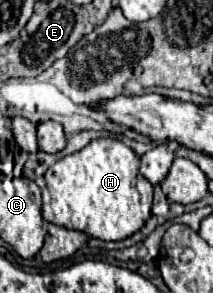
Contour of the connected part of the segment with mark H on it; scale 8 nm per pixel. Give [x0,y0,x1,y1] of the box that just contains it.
[35,138,153,240]

